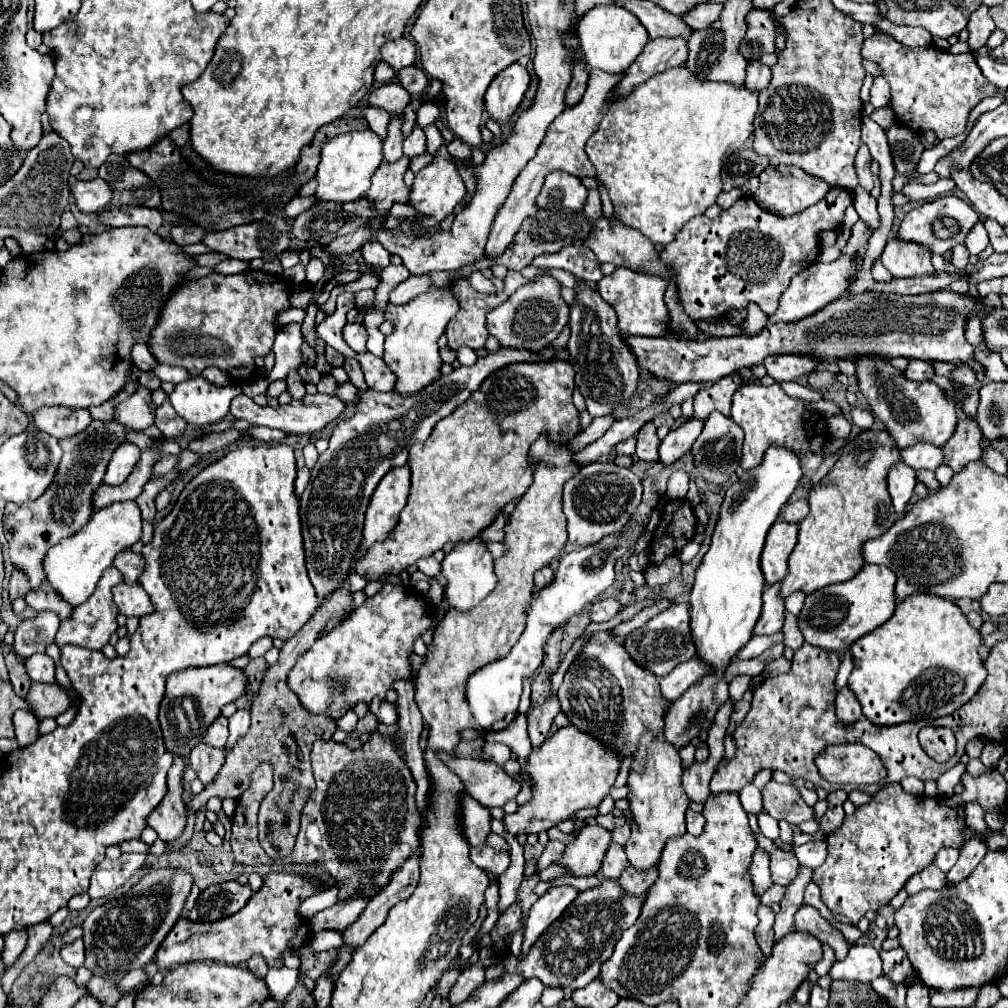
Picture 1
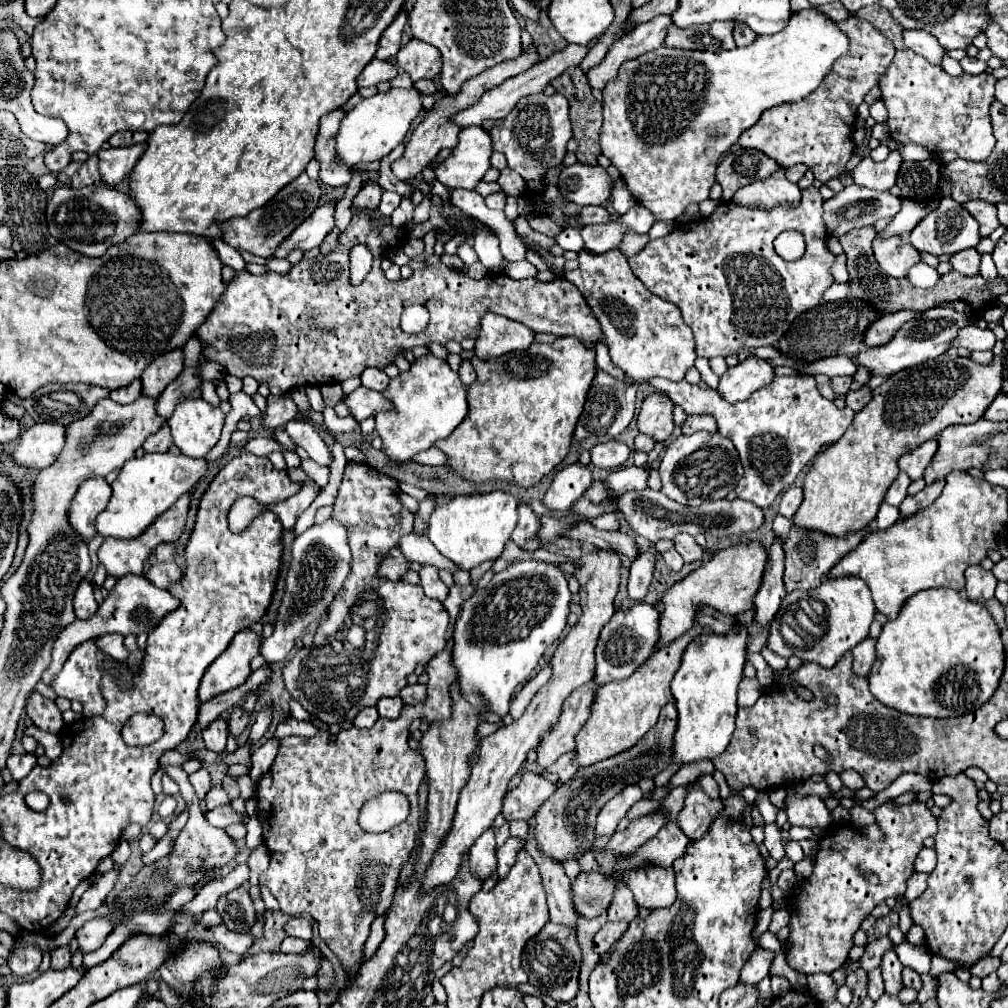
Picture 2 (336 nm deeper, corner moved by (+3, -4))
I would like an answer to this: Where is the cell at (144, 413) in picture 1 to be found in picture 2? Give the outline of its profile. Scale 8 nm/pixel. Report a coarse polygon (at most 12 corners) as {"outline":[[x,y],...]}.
{"outline":[[182,348],[158,356],[142,374],[142,392],[158,398],[184,368]]}

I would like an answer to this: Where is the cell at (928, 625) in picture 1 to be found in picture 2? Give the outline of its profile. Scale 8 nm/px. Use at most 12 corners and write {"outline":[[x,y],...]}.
{"outline":[[952,588],[882,626],[870,692],[962,716],[1006,660],[1000,628]]}

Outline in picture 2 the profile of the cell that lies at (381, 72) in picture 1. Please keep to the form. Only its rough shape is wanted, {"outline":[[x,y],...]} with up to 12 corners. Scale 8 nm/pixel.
{"outline":[[406,6],[382,32],[376,58],[388,60],[400,50]]}

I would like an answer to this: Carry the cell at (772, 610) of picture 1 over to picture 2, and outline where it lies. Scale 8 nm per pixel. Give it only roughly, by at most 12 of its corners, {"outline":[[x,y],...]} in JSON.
{"outline":[[792,526],[784,542],[786,592],[810,590],[872,532],[846,536]]}

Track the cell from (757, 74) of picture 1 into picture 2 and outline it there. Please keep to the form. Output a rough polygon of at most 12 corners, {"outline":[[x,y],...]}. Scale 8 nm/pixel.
{"outline":[[736,22],[734,42],[736,46],[748,46],[756,40],[756,32],[746,24]]}

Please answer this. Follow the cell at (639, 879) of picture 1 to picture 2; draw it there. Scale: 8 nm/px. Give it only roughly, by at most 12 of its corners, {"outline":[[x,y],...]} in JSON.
{"outline":[[606,922],[594,936],[594,952],[604,956],[622,938],[626,922]]}

